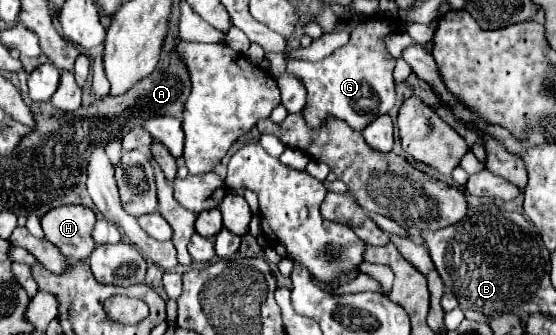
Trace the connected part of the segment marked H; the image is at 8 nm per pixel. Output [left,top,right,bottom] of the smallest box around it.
[42,204,96,260]

